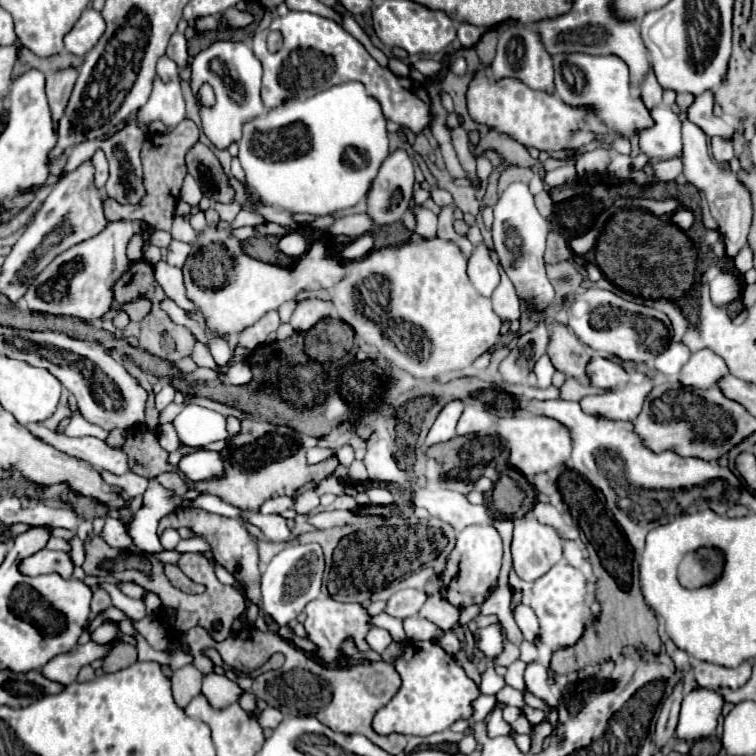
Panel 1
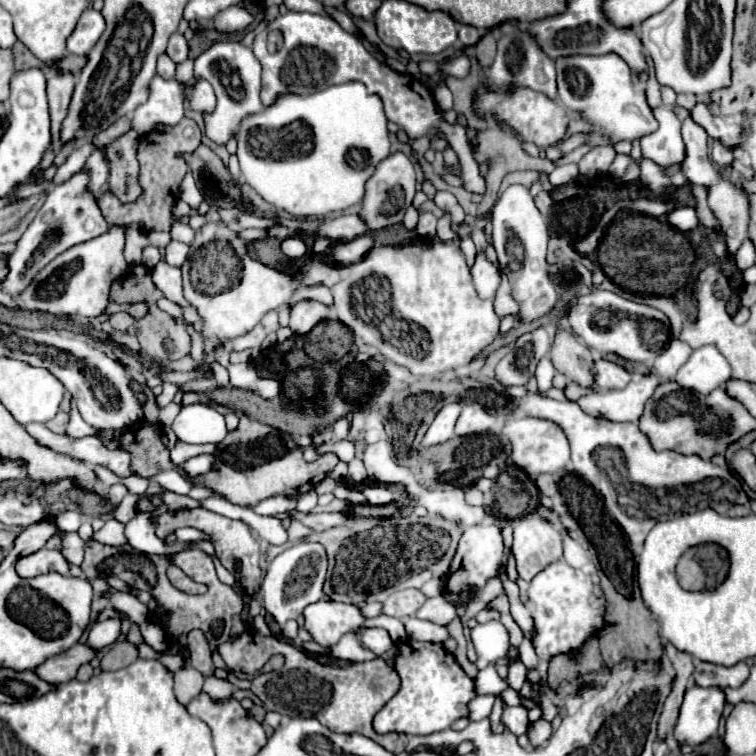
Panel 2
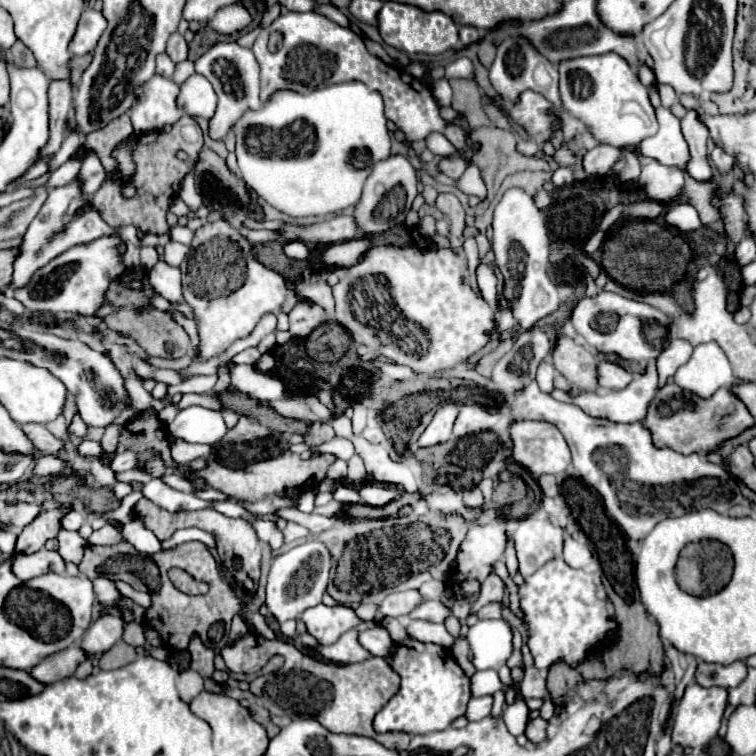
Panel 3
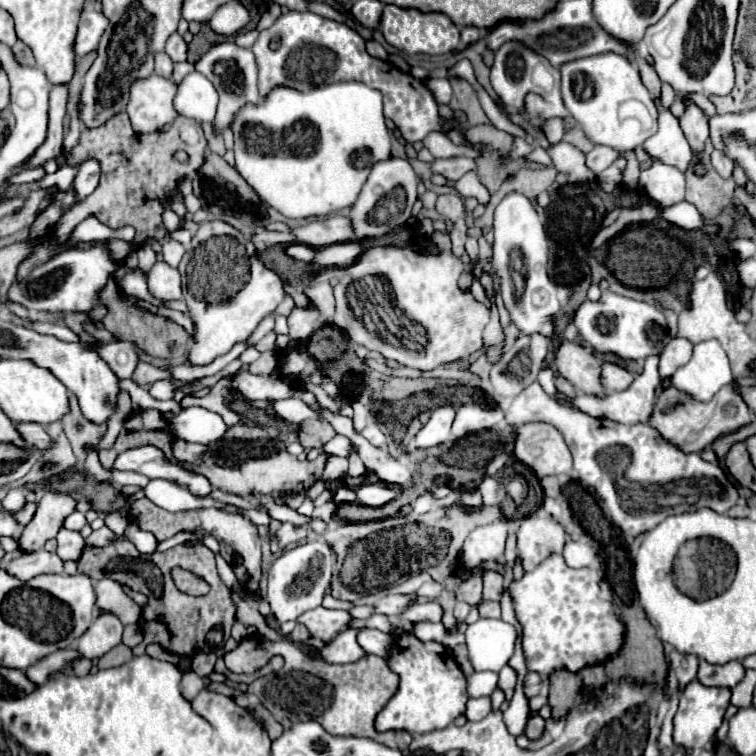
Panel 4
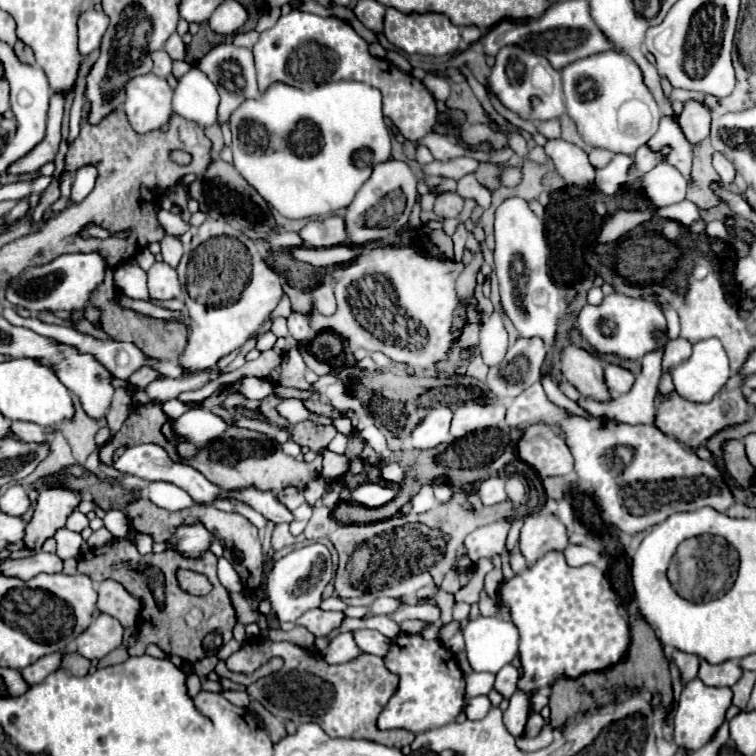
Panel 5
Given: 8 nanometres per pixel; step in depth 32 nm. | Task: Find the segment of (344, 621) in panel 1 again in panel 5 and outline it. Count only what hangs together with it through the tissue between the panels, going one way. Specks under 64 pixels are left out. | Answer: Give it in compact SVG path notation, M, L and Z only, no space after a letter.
M314 608L314 610L308 610L304 612L296 624L304 626L306 630L310 630L314 636L326 636L332 628L340 626L340 620L344 618L342 612L324 612L320 608Z

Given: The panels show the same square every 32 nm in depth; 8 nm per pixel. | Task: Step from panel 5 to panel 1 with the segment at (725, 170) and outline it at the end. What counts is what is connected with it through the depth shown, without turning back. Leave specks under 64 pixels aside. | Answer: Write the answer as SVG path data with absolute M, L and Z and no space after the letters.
M712 138L712 156L714 156L716 162L728 164L734 158L732 142L726 142L726 140L720 140L720 138Z

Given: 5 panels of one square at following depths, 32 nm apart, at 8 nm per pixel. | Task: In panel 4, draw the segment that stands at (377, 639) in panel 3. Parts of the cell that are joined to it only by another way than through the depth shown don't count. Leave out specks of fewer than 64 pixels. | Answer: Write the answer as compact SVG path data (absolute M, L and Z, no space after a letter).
M358 630L356 640L366 654L376 654L376 656L382 656L382 658L388 656L392 642L394 642L392 636L380 632L380 630Z

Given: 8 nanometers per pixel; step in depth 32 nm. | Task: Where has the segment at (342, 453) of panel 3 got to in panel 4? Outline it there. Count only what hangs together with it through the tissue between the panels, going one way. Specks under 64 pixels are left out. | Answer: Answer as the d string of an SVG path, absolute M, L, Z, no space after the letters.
M334 436L322 450L328 452L328 454L336 454L336 456L348 458L350 456L350 440L346 436Z

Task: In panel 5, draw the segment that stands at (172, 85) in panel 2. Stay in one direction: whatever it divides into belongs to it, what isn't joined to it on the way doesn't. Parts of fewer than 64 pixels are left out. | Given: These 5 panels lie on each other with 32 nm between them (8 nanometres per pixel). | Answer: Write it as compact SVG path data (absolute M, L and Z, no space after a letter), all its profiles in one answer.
M156 74L134 76L126 82L124 112L130 126L144 134L168 124L172 112L172 88Z

